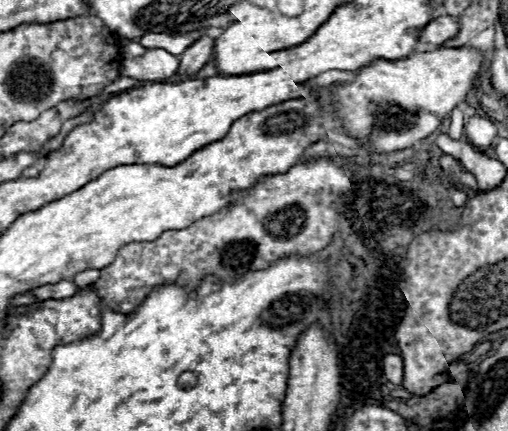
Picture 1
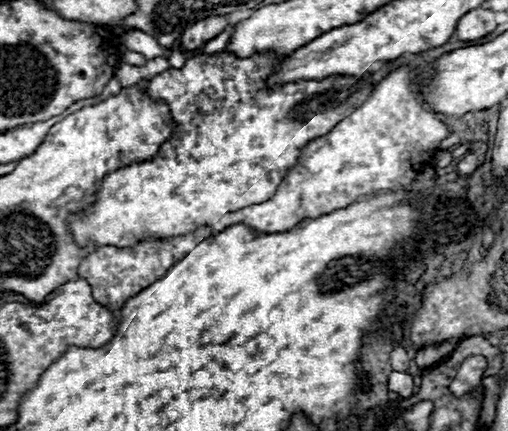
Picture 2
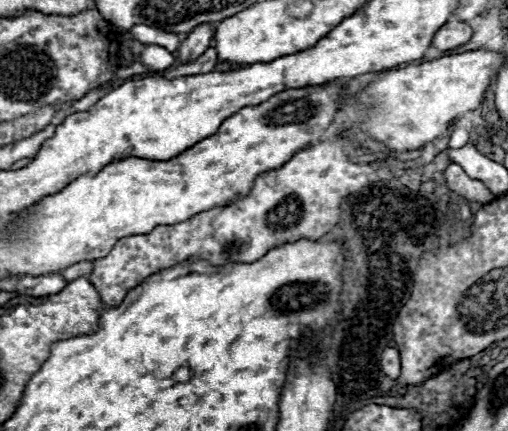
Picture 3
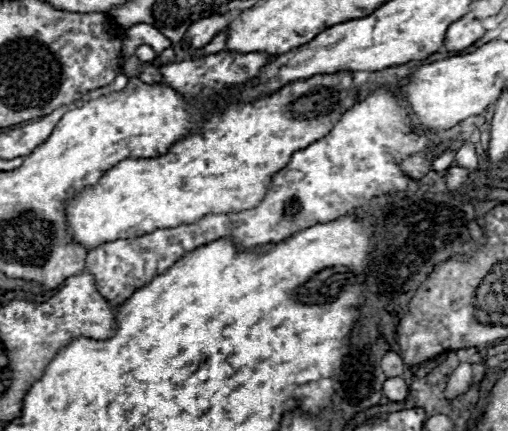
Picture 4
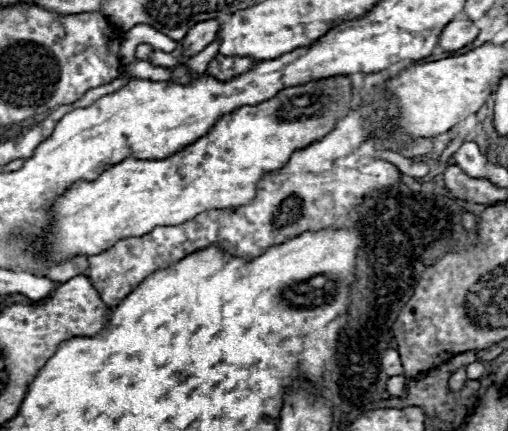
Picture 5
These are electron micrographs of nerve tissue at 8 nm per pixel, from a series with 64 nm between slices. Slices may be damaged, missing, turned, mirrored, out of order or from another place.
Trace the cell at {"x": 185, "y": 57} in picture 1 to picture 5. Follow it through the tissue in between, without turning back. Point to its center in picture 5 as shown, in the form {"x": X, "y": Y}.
{"x": 203, "y": 35}

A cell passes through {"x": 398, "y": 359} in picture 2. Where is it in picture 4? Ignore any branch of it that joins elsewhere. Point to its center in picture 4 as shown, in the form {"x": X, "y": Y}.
{"x": 393, "y": 366}

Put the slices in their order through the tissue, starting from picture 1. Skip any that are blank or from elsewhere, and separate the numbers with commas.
1, 3, 5, 4, 2

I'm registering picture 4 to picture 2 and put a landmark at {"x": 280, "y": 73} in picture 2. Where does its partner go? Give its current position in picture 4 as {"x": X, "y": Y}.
{"x": 287, "y": 65}

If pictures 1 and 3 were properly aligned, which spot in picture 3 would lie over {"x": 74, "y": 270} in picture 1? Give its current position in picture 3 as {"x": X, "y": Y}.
{"x": 70, "y": 263}

